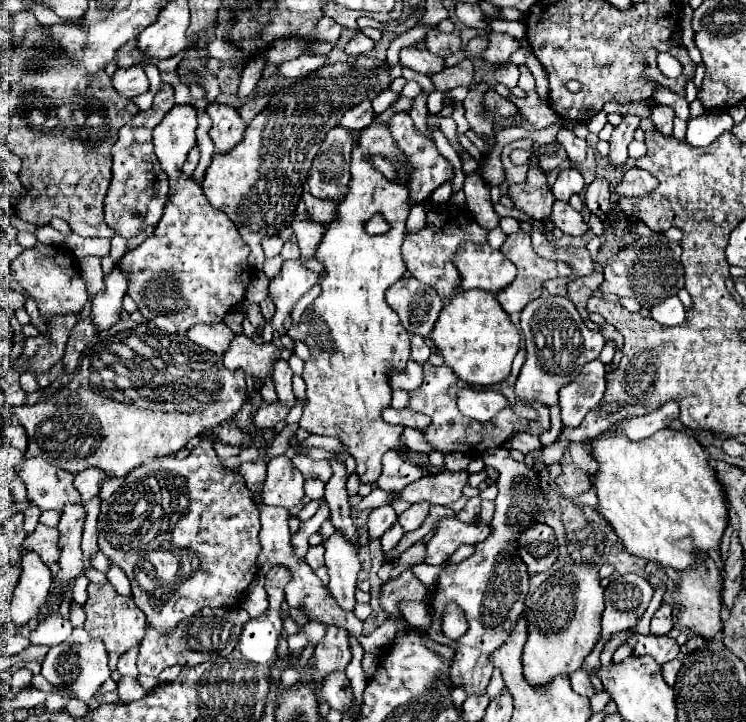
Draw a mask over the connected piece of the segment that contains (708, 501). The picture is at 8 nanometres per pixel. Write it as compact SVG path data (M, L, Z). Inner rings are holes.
M661 430L641 442L605 432L591 440L599 462L595 490L599 512L613 526L629 554L655 562L661 568L683 572L697 562L695 552L719 550L729 524L727 490L709 466L709 452L695 436L679 430Z

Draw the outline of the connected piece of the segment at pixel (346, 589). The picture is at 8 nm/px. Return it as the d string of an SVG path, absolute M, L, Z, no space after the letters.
M333 532L323 540L325 548L325 564L329 568L329 588L341 608L353 610L357 572L359 572L359 544L351 542L343 532Z

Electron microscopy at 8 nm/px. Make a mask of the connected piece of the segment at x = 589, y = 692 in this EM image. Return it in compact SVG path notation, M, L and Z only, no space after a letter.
M585 670L573 672L573 676L569 676L569 680L571 680L571 686L577 694L583 694L587 698L591 698L595 694L595 688L593 688L593 684L589 680L589 674Z

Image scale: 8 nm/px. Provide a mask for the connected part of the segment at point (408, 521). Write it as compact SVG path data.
M417 502L417 504L413 504L409 510L405 510L405 512L399 516L399 524L403 526L403 530L409 532L409 530L419 528L419 526L425 522L425 518L429 516L429 508L431 508L429 502Z

